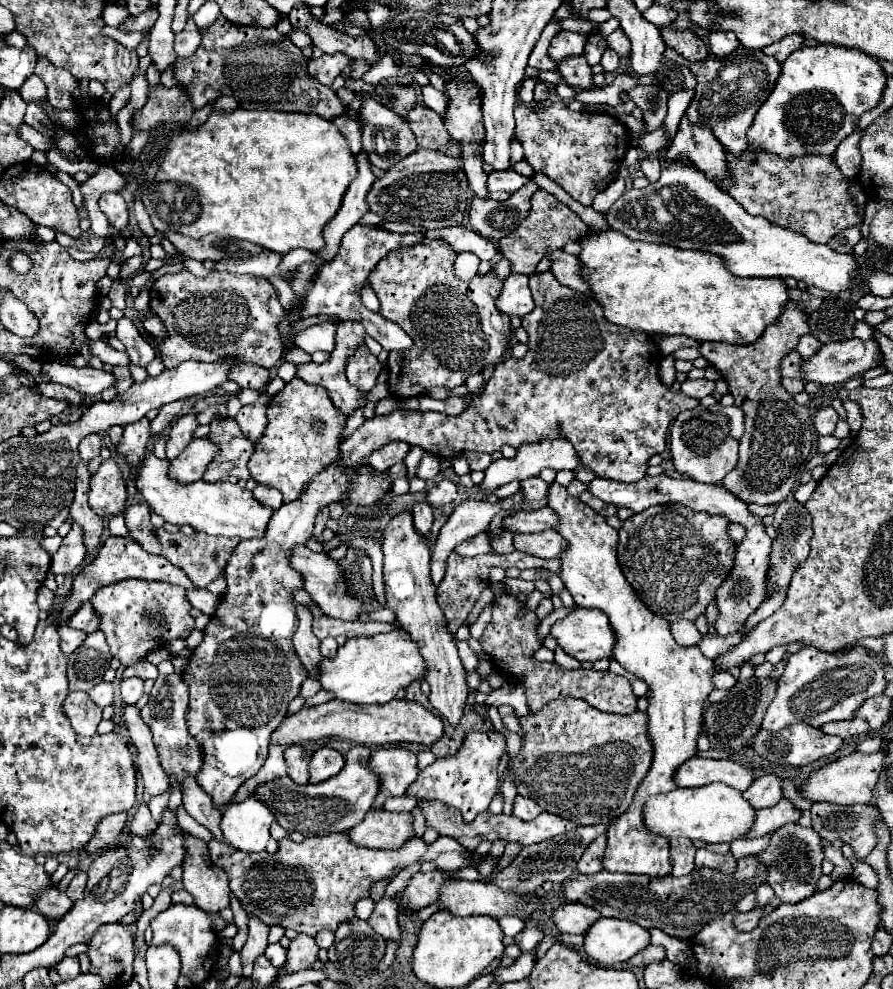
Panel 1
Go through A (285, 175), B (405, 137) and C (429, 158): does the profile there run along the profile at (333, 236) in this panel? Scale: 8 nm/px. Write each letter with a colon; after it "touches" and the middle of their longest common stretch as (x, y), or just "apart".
A: touches (339, 205)
B: touches (368, 155)
C: touches (367, 193)

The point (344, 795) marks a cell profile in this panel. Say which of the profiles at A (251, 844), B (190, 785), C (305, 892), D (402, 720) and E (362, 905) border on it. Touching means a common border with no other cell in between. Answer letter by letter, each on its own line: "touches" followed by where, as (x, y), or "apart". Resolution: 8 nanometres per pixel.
A: touches (266, 805)
B: apart
C: touches (326, 835)
D: touches (361, 744)
E: apart

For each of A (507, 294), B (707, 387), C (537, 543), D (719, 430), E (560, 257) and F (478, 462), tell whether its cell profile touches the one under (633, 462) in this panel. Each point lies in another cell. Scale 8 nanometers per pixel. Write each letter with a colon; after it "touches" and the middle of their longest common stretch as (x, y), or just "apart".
A: touches (531, 296)
B: touches (689, 395)
C: apart
D: touches (678, 415)
E: touches (566, 285)
F: touches (477, 452)

